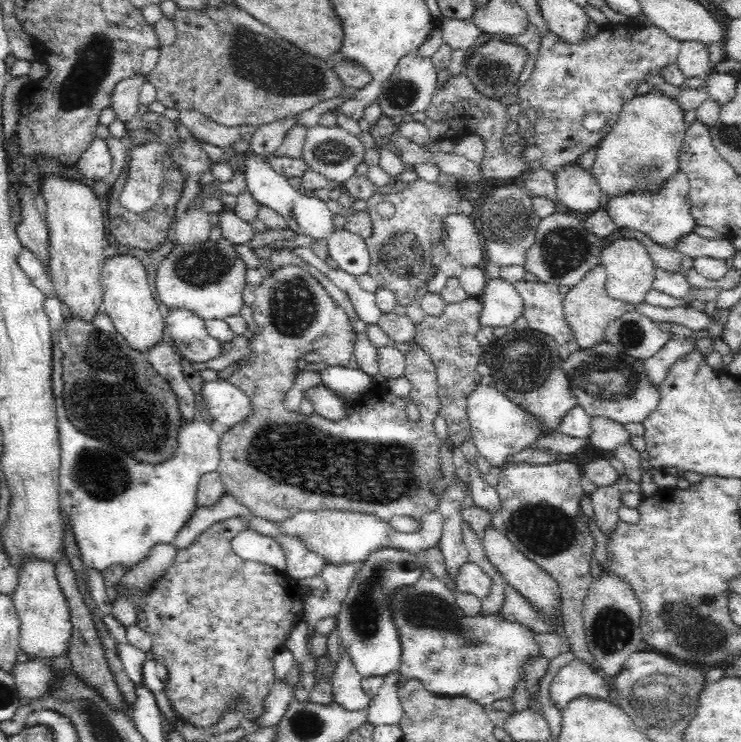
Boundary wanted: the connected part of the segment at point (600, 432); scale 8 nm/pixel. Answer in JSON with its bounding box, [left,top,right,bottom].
[589,417,630,451]

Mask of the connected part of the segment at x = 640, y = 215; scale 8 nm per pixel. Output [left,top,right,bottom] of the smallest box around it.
[606,171,696,249]

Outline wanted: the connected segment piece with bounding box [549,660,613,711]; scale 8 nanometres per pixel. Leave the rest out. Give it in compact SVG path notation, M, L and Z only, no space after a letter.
M574 660L554 676L549 688L550 700L560 711L568 706L570 700L580 696L607 700L608 684L613 680L607 678L609 682L606 683L604 676L607 676L604 672L594 671L590 665Z

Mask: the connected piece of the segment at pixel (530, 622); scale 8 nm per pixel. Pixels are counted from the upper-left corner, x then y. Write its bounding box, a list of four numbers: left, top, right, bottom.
[499,581,556,636]

